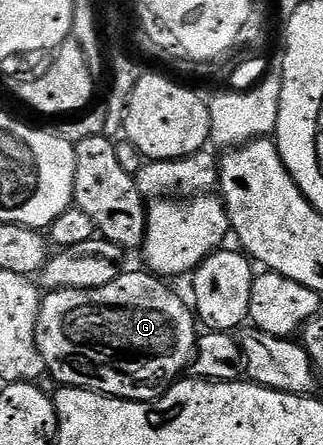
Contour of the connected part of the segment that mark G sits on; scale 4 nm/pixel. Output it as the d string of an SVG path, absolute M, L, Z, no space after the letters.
M124 271L112 282L97 289L57 289L49 292L41 300L36 342L38 343L38 351L44 360L45 370L50 374L50 377L52 373L54 380L60 381L56 383L73 389L89 389L95 393L104 393L107 397L120 397L124 401L154 401L183 374L180 373L183 369L185 372L191 366L198 340L198 321L190 308L189 302L187 300L184 302L170 286L163 285L163 283L168 283L161 280L159 276L148 271L143 272L129 273L129 271Z

